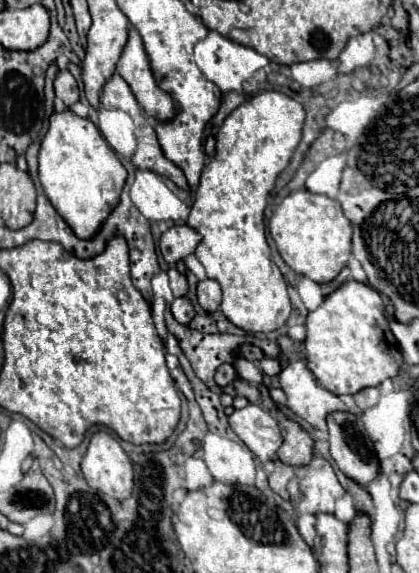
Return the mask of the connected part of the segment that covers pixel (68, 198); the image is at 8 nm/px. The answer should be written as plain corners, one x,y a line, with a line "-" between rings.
71,110
51,114
49,130
41,140
41,150
39,150
39,182
47,198
55,206
55,210
63,216
63,220
73,228
73,232
79,238
91,238
101,228
103,220
111,214
111,210
119,202
119,194
123,190
125,178
127,178
127,170
123,168
115,152
109,148
97,126
89,118
81,118

